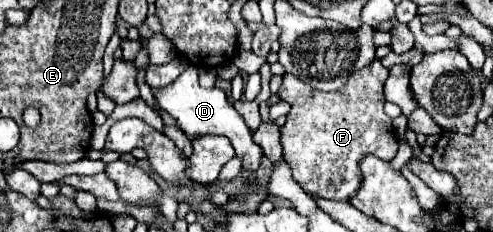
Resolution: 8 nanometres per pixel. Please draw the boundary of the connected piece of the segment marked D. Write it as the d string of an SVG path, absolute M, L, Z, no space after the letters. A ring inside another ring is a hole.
M191 65L191 69L183 71L177 81L173 81L167 87L155 89L155 99L157 99L159 107L165 109L177 121L177 127L181 127L181 131L189 139L197 139L197 137L203 137L203 135L223 135L231 141L237 157L241 159L243 169L245 171L257 171L257 167L261 163L261 157L263 157L263 151L253 141L251 129L243 121L243 117L235 111L235 107L227 101L225 91L221 91L217 87L201 89L201 85L197 81L197 67Z

